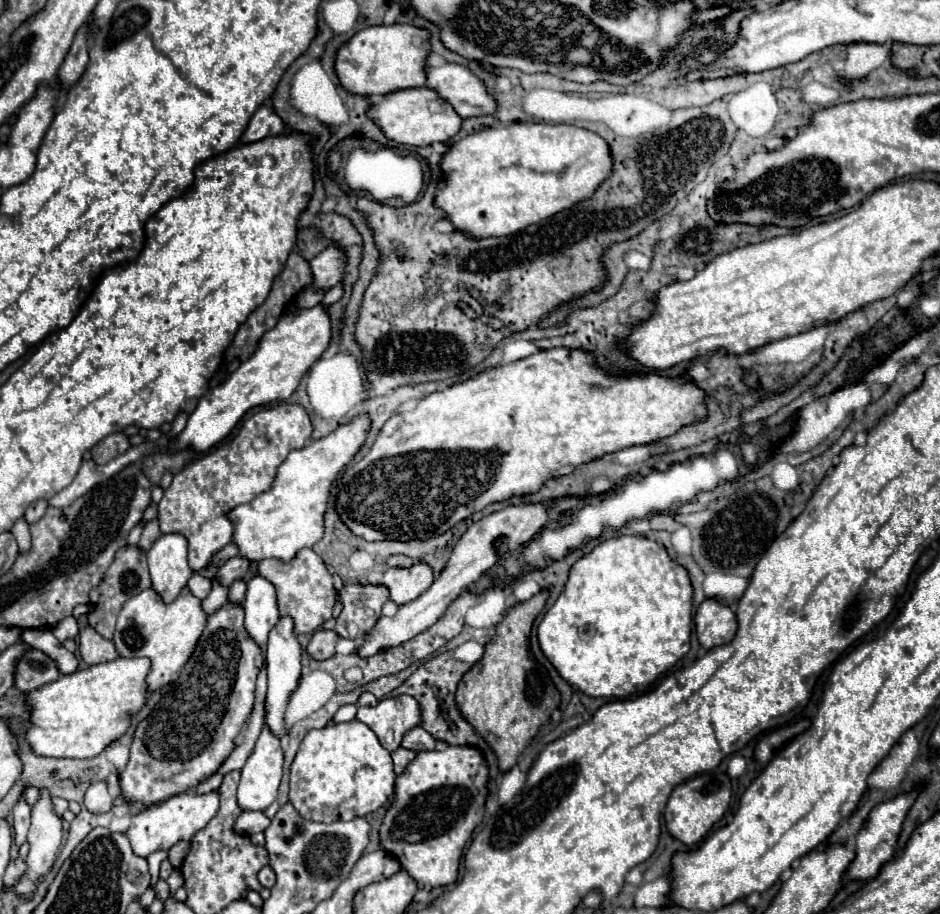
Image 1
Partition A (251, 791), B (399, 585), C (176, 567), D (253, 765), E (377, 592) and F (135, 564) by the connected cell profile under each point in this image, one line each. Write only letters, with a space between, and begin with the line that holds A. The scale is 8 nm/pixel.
A D
B
C
E
F

